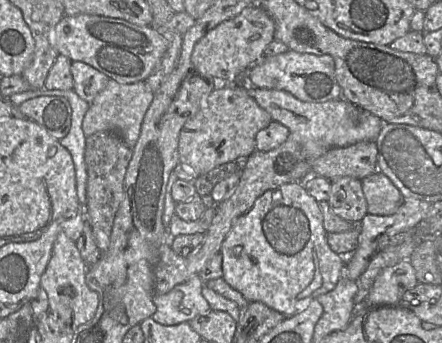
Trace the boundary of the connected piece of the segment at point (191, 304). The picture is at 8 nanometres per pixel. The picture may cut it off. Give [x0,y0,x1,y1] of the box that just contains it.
[152,275,212,326]

